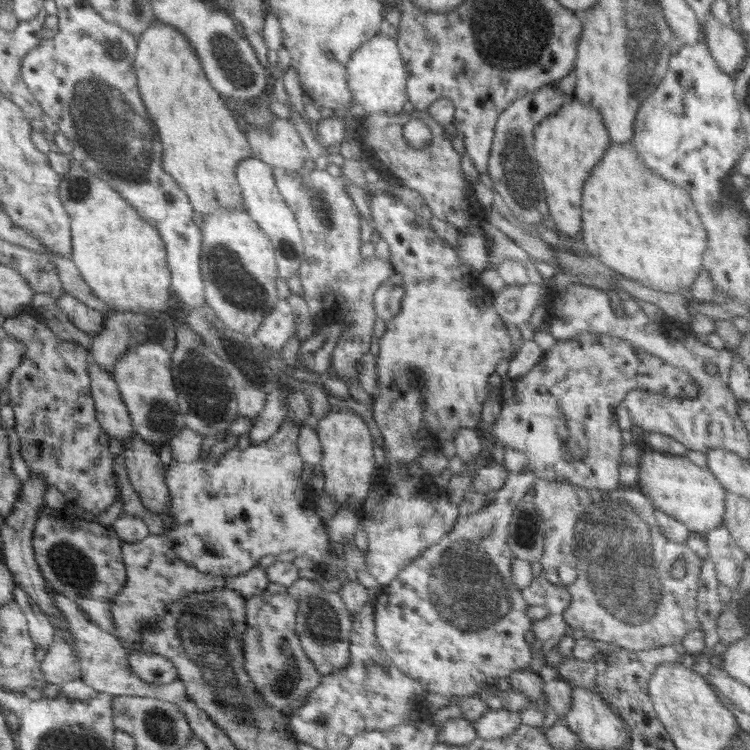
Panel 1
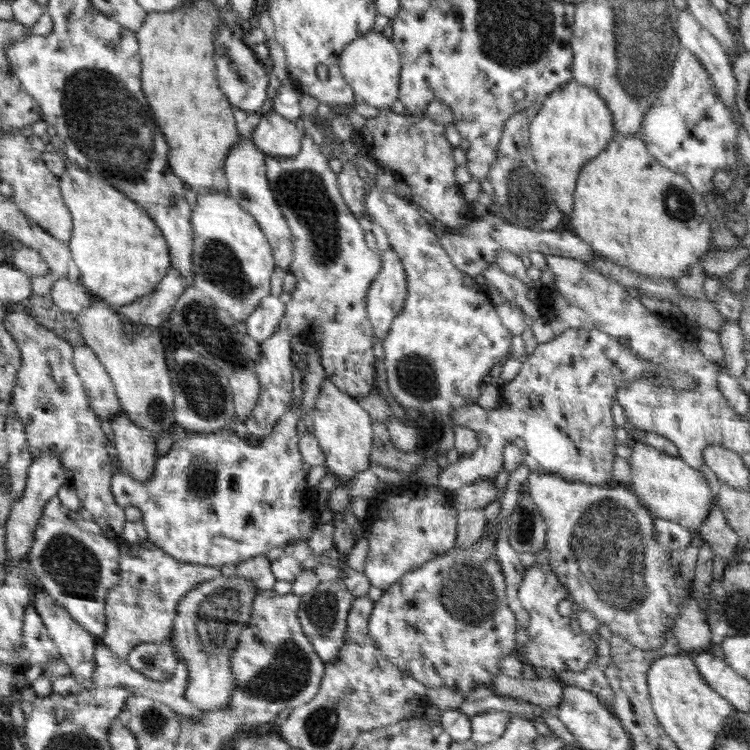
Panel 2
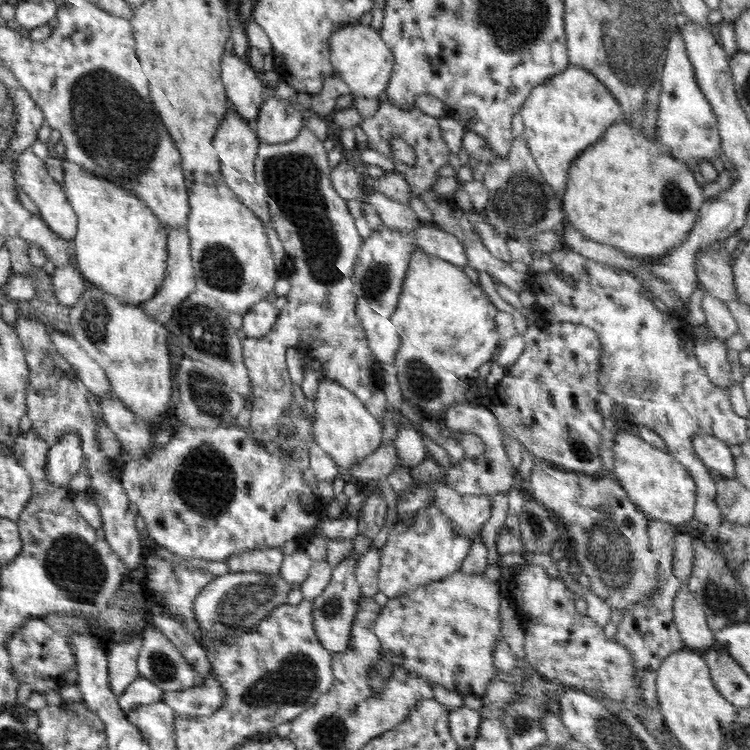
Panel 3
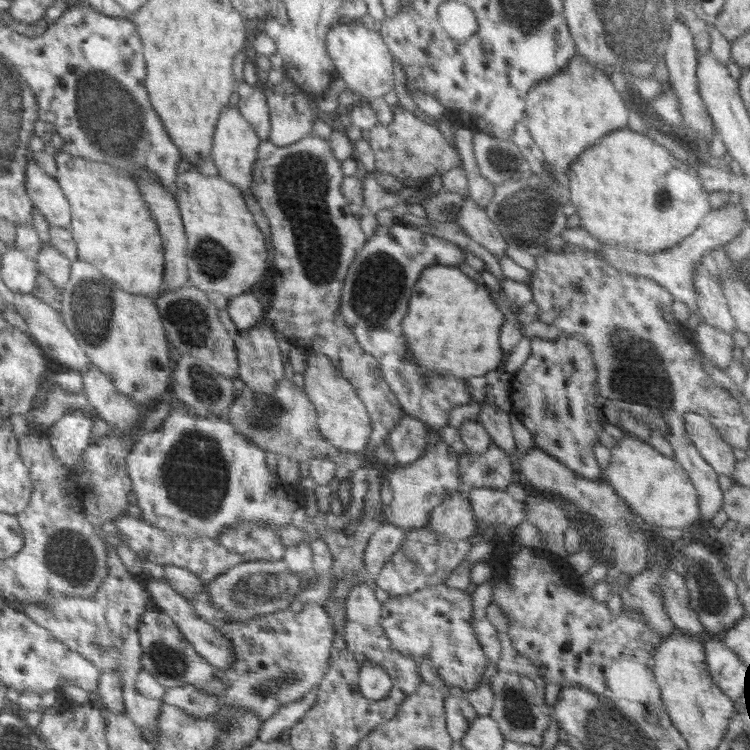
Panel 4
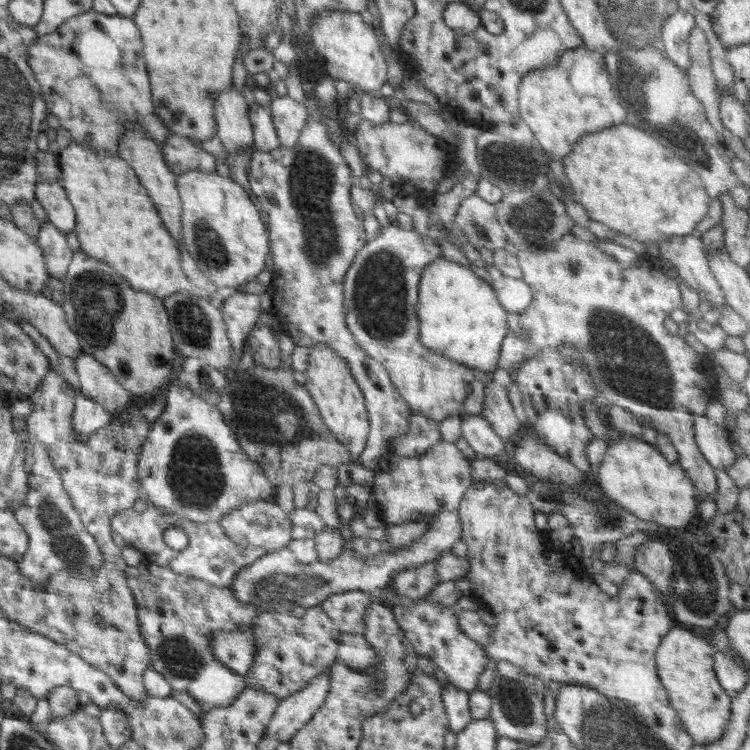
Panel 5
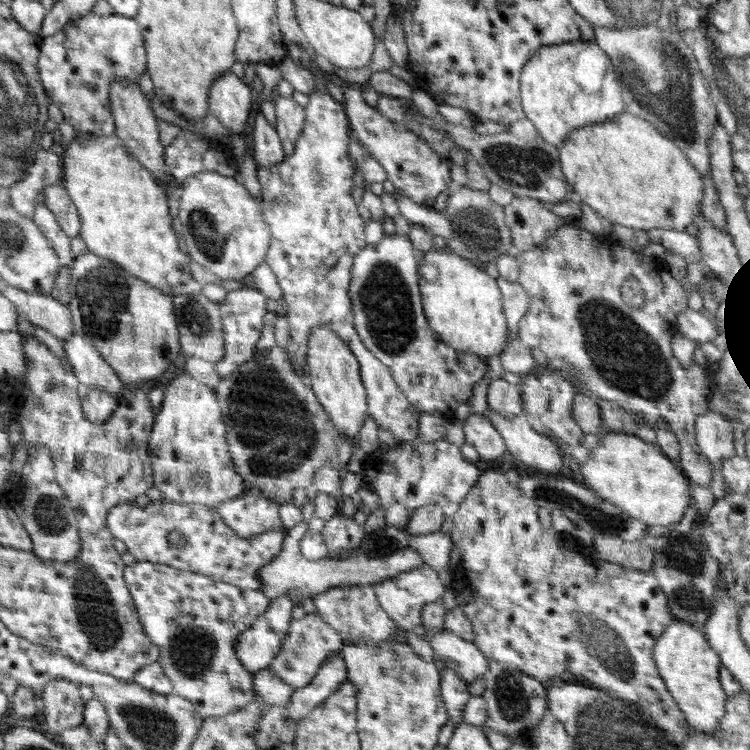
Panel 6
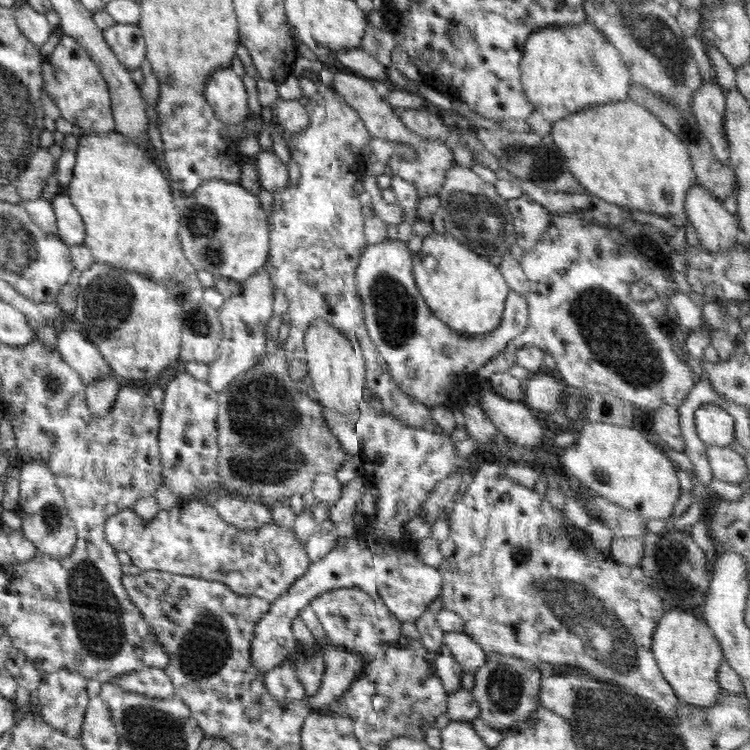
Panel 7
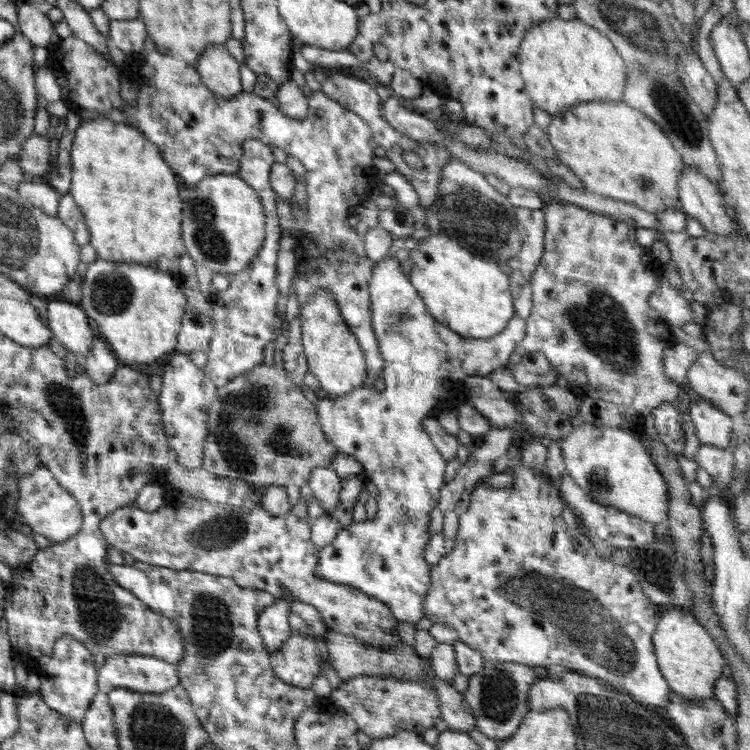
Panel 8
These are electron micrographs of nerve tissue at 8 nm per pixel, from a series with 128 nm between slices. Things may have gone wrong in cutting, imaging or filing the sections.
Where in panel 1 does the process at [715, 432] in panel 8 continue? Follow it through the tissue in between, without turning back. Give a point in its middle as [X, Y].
[737, 474]

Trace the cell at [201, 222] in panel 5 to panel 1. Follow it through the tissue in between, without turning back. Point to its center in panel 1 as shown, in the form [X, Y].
[240, 274]

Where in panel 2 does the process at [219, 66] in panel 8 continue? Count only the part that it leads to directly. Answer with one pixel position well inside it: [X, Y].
[246, 172]

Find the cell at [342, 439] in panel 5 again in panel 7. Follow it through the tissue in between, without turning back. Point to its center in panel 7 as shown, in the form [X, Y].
[339, 374]

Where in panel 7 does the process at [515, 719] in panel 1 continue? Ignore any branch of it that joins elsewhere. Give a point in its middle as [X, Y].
[460, 742]

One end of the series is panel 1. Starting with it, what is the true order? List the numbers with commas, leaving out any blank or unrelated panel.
1, 2, 3, 4, 5, 6, 7, 8

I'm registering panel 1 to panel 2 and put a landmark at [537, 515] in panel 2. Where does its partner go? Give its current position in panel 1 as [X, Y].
[537, 515]

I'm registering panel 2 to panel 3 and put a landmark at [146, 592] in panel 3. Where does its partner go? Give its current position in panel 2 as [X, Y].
[141, 587]

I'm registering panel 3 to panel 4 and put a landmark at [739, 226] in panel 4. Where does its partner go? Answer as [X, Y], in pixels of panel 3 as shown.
[734, 221]

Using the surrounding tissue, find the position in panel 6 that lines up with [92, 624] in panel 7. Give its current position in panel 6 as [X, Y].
[91, 617]

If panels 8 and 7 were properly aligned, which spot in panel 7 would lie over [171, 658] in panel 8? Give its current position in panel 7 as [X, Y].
[172, 665]

